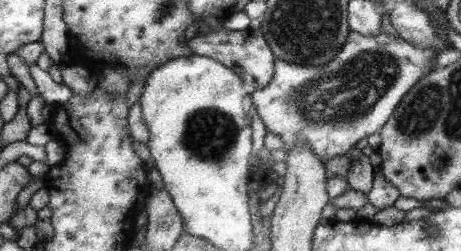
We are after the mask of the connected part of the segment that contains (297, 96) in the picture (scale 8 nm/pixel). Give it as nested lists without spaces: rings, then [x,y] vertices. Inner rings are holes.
[[[350,30],[350,32],[348,32],[347,42],[343,44],[339,54],[337,54],[329,63],[320,67],[296,65],[281,61],[275,57],[273,64],[274,73],[272,73],[270,81],[268,81],[262,89],[252,89],[252,105],[255,113],[258,115],[258,118],[266,127],[266,131],[280,136],[280,139],[283,142],[283,149],[285,151],[292,150],[292,146],[294,146],[296,142],[304,142],[304,144],[308,144],[308,148],[314,152],[314,155],[320,159],[320,162],[324,163],[330,160],[330,158],[345,155],[348,150],[354,147],[354,143],[356,143],[356,141],[360,141],[362,137],[379,134],[382,128],[387,124],[388,119],[391,118],[391,115],[393,111],[395,111],[395,107],[400,102],[400,99],[403,99],[403,95],[406,94],[416,82],[418,82],[418,79],[420,79],[422,75],[426,75],[426,73],[430,72],[430,66],[439,51],[439,49],[417,49],[417,47],[413,47],[412,43],[405,41],[400,36],[394,38],[380,32],[380,34],[376,34],[376,36],[368,37]]]

